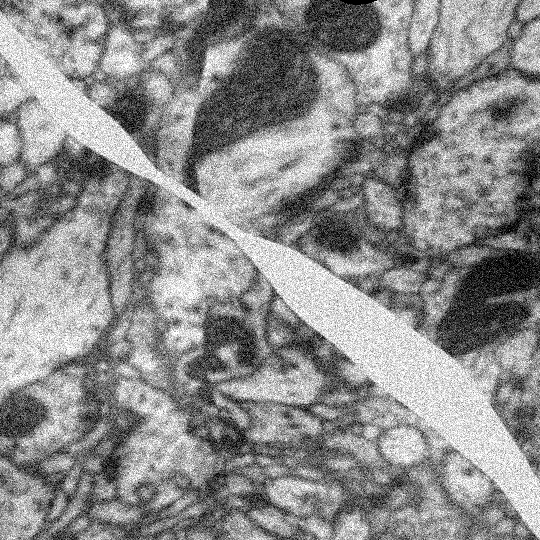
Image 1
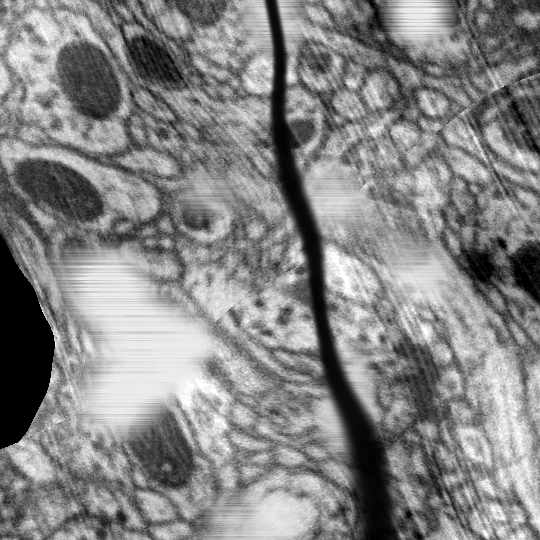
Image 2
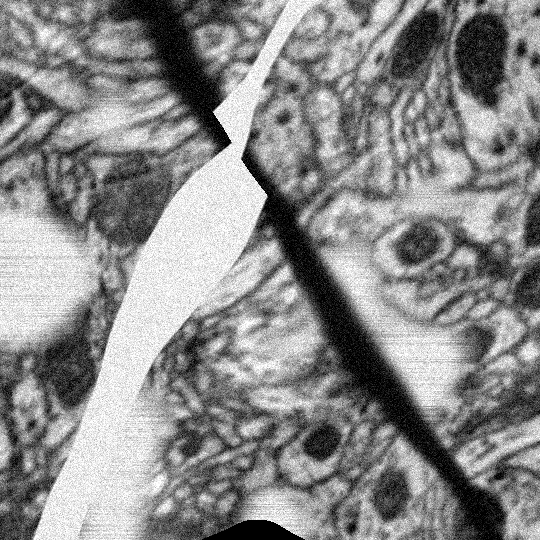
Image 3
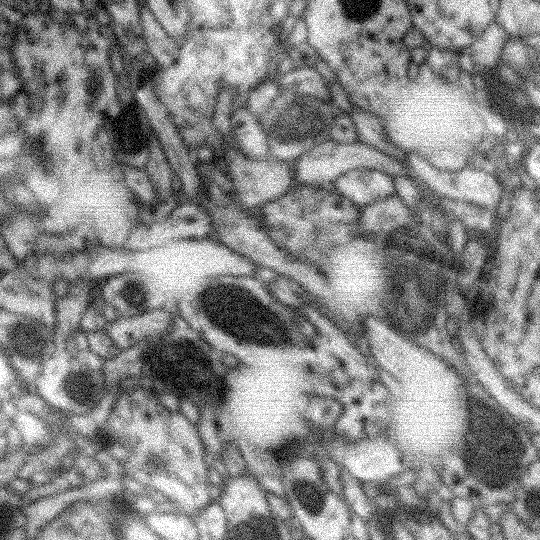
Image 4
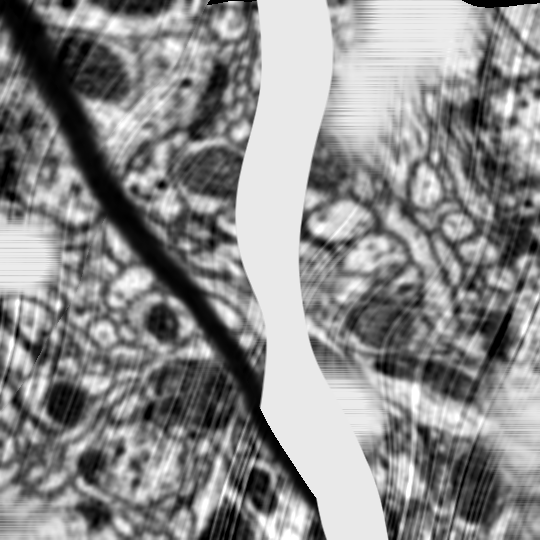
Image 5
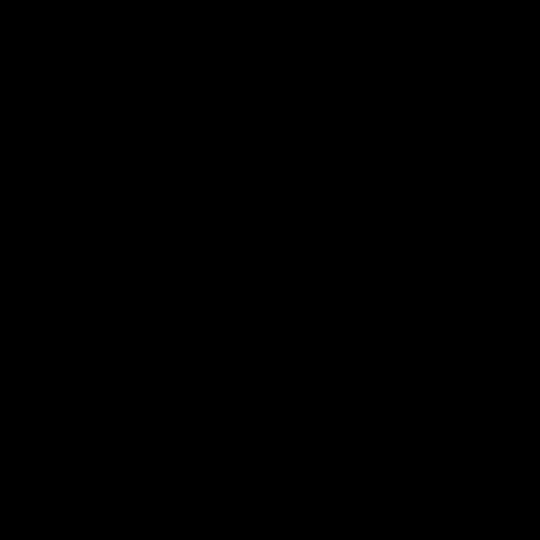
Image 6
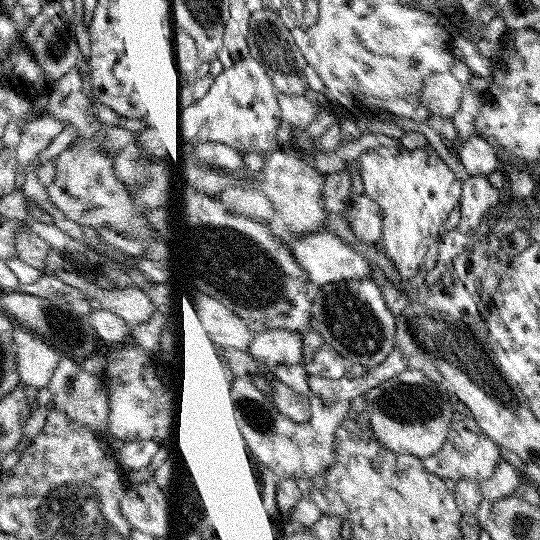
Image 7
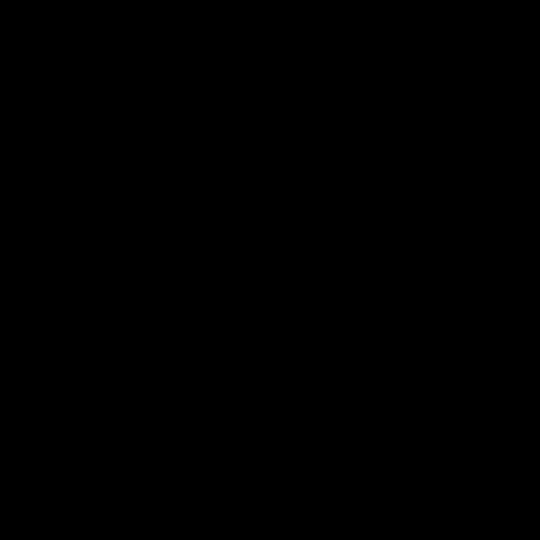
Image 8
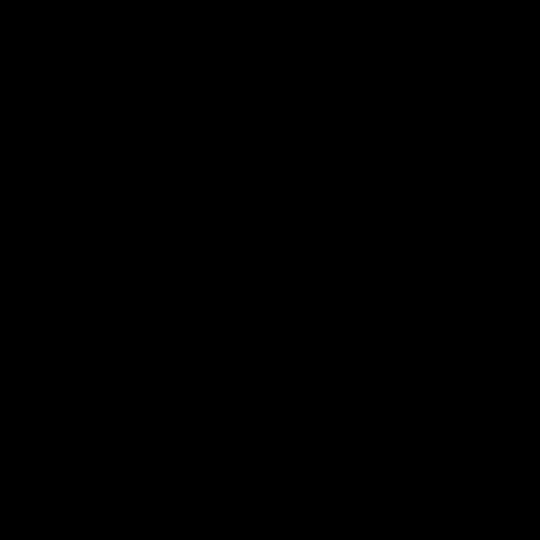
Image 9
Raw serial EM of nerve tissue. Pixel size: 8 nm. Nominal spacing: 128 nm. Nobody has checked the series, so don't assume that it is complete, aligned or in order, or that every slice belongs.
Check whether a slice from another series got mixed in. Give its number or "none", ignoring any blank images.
1

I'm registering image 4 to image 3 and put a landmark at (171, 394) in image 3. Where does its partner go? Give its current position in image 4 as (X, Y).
(427, 464)

